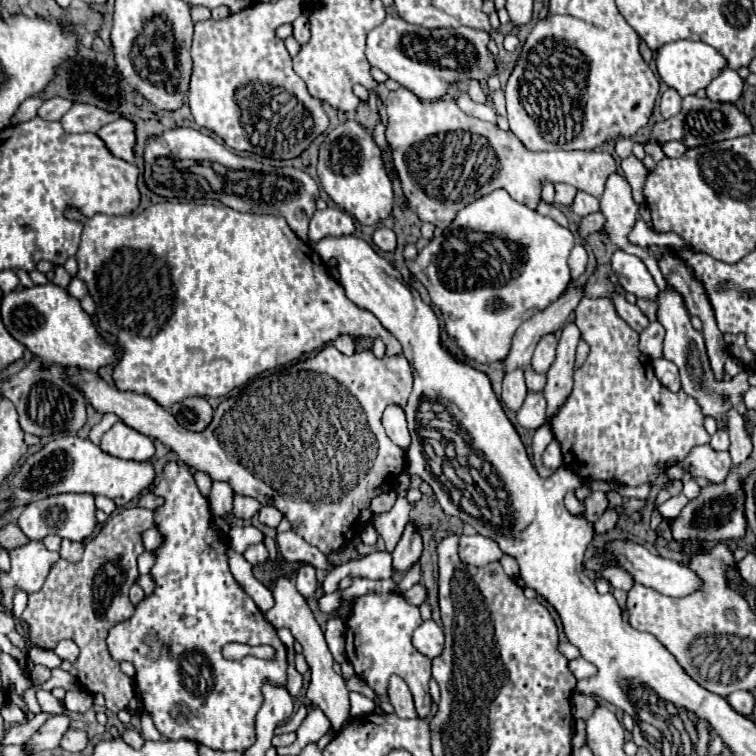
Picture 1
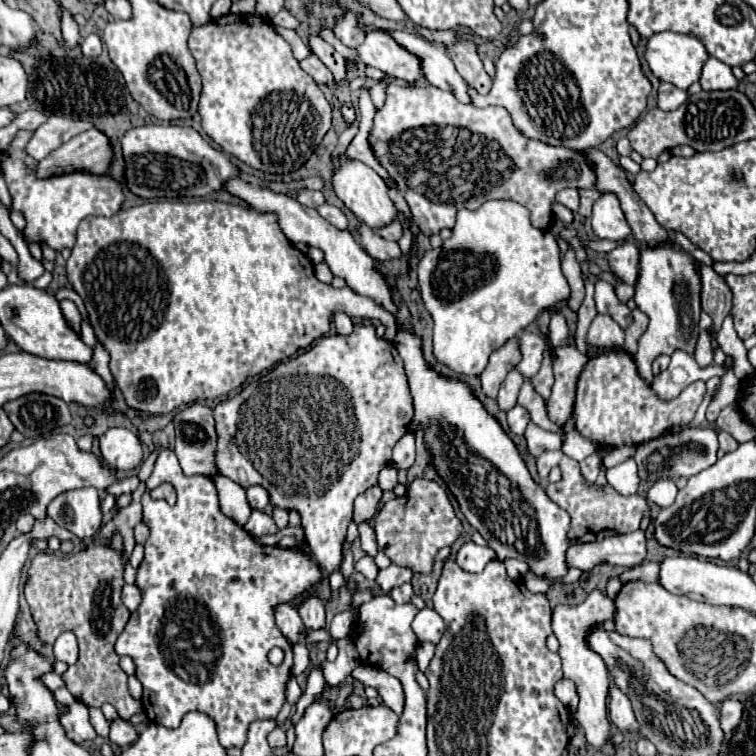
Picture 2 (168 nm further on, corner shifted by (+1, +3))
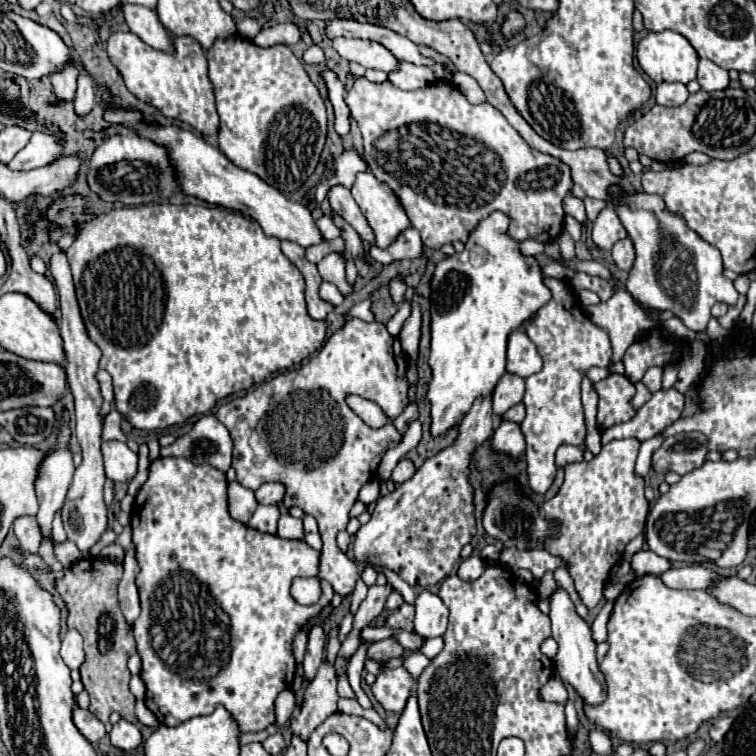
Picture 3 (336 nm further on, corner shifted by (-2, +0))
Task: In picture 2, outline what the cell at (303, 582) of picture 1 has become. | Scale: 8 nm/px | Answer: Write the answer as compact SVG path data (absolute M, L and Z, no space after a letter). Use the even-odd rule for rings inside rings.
M309 596L299 608L299 616L303 620L303 636L307 636L307 632L325 626L325 604L317 596Z

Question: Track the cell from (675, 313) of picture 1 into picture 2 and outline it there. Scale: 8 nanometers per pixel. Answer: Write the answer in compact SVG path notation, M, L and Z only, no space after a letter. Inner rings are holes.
M673 236L657 246L641 246L639 250L639 276L635 282L635 304L649 316L649 326L639 338L639 350L633 356L639 376L651 382L651 362L661 354L671 354L677 348L693 354L699 336L701 312L701 284L699 264Z

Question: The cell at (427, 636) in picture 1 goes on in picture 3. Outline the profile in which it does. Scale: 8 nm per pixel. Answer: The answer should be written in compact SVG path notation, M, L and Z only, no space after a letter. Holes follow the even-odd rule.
M422 591L416 597L416 619L414 619L414 631L428 639L428 637L440 637L444 635L448 627L448 607L442 603L442 599L430 591Z

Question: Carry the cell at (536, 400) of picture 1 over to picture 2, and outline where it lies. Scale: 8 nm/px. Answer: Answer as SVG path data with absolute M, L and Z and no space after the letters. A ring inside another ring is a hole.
M515 406L515 408L511 408L511 410L507 412L507 424L509 424L509 430L511 430L513 434L517 434L517 436L523 436L525 426L527 426L529 420L531 420L531 418L529 418L527 410L521 408L521 406Z

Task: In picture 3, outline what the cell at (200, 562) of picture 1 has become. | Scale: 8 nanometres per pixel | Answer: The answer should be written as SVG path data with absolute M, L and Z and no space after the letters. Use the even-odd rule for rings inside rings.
M158 457L150 465L150 475L148 481L142 485L140 493L136 495L134 509L132 509L132 539L136 545L136 559L140 565L140 573L136 577L136 585L140 591L140 603L142 603L142 613L134 621L134 639L136 639L136 651L142 659L142 671L140 677L146 683L146 707L156 715L156 719L162 725L180 725L186 719L192 719L196 715L210 715L216 705L226 707L226 711L232 715L234 723L242 733L258 733L264 731L268 725L276 723L274 715L274 699L280 691L288 689L294 681L294 671L296 671L296 661L292 655L292 639L298 633L298 629L312 617L320 613L324 605L330 603L334 589L328 581L322 581L322 597L314 605L300 605L292 599L290 587L296 577L314 577L318 573L318 557L320 551L308 547L304 541L288 541L278 535L266 535L260 531L254 531L238 521L234 521L228 513L228 503L226 503L226 475L214 467L206 465L194 465L188 459L182 457Z

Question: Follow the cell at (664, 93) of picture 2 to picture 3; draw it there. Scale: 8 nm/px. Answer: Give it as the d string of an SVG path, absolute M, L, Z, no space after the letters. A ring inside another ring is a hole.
M660 83L656 87L656 103L664 107L678 107L686 103L688 89L684 83Z

